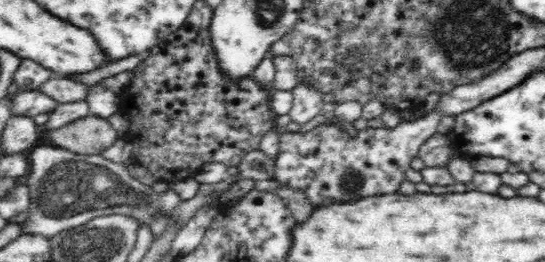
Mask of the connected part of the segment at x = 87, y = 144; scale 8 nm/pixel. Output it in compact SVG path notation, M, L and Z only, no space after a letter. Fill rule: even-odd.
M91 114L59 129L47 129L47 135L53 145L79 155L101 155L120 137L108 119Z

